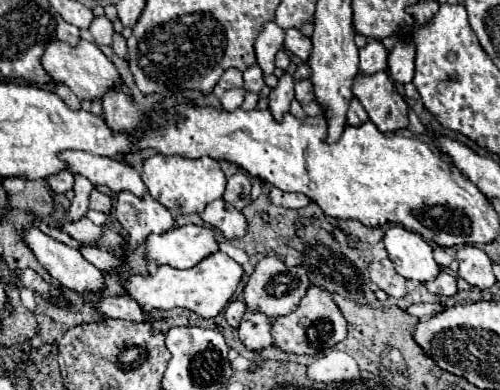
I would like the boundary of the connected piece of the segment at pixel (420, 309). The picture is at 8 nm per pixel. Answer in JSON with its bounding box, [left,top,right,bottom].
[405,303,443,320]

